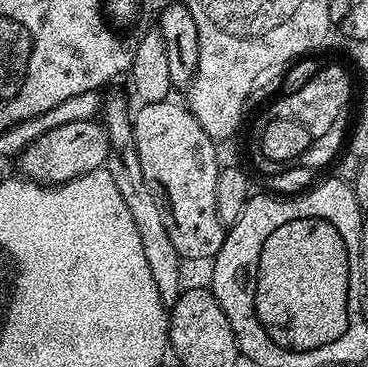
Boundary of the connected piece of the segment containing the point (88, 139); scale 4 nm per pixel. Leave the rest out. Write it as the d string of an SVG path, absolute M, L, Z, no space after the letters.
M75 120L75 124L63 124L60 128L51 128L35 140L19 156L20 173L24 177L42 184L60 184L72 178L95 172L104 167L109 155L109 137L100 121Z

